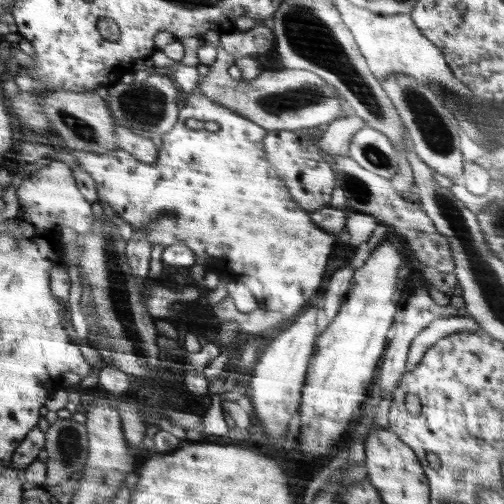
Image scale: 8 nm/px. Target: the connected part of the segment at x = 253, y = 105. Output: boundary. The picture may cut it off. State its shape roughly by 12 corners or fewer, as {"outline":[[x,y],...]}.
{"outline":[[218,32],[203,90],[268,131],[341,119],[335,86],[306,70],[232,79]]}

